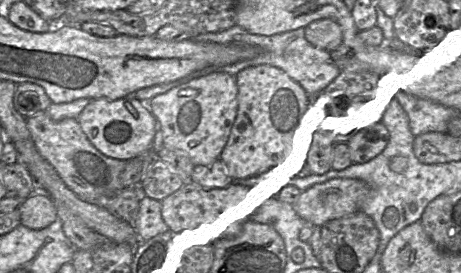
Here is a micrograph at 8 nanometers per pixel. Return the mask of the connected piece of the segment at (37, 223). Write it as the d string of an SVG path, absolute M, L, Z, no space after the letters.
M35 192L19 207L21 225L33 230L50 226L58 217L57 208L45 192Z

